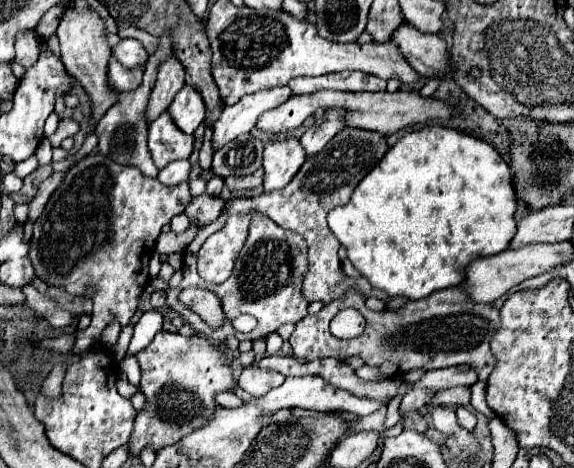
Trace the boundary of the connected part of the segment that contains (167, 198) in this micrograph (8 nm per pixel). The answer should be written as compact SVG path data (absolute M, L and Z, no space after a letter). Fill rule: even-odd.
M89 154L73 164L61 186L35 220L29 258L37 278L49 286L61 286L69 294L83 294L87 286L97 286L95 308L113 316L93 316L89 328L77 330L73 350L87 350L99 342L103 328L115 318L127 326L137 310L137 296L149 282L149 260L161 228L173 216L183 214L191 202L187 182L163 186L157 178L143 176L133 166L115 164L101 154Z

